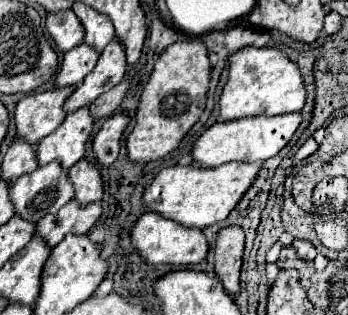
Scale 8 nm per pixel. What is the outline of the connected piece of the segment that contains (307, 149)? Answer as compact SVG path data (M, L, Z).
M310 137L298 151L296 151L296 161L302 161L302 159L306 159L306 157L310 157L312 153L316 153L316 149L318 149L318 143Z

